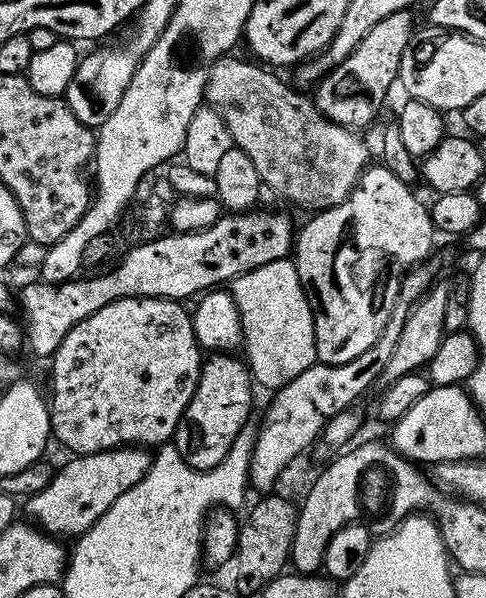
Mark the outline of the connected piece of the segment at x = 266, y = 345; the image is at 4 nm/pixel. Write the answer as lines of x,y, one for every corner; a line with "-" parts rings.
291,257
262,264
262,268
254,268
232,279
230,293
238,308
242,350
248,353
246,365
251,373
251,380
257,387
265,386
268,392
278,391
290,384
294,376
302,376
306,368
316,365
316,333
312,319
312,304
304,292
304,285
300,283
295,261

